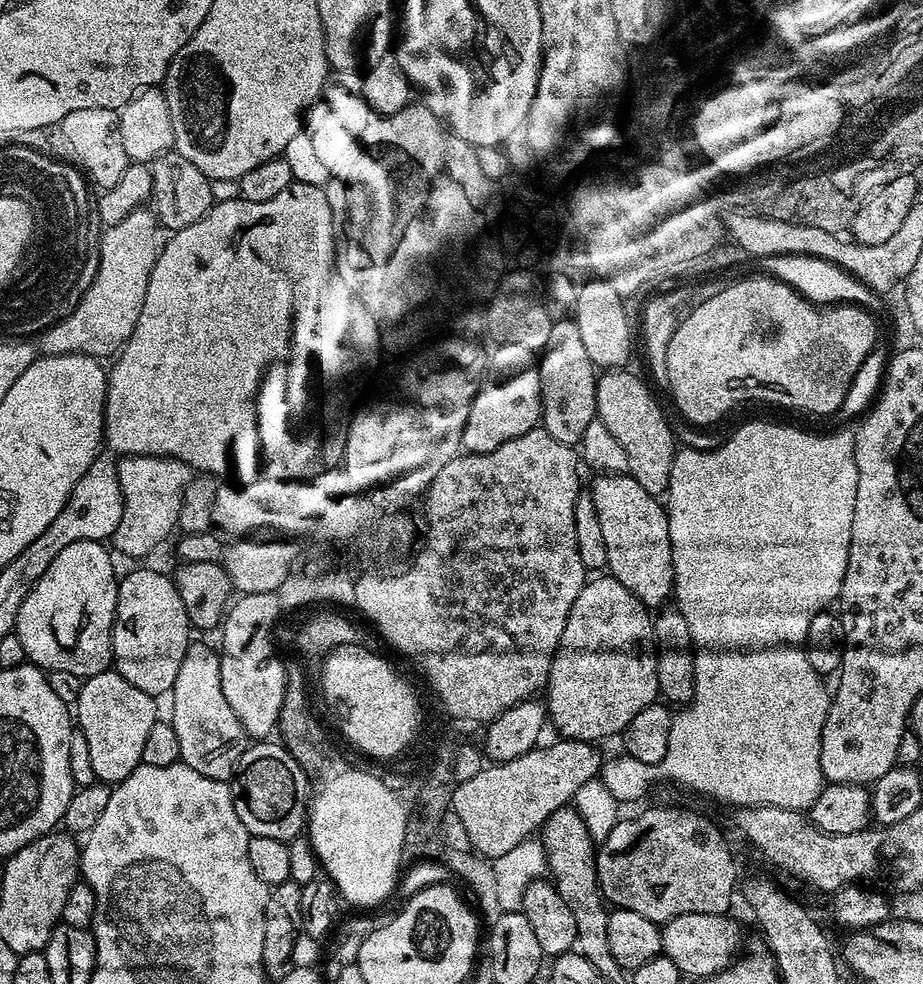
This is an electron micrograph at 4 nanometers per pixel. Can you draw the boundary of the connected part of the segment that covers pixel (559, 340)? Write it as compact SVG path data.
M575 319L557 320L546 338L546 346L539 353L540 369L540 424L558 442L579 445L586 426L597 419L596 381L598 369L596 363L586 354L586 346L578 335Z

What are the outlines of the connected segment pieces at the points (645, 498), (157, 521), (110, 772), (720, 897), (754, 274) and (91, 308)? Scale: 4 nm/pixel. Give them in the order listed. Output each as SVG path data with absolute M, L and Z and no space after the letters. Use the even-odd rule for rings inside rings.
M630 475L595 477L590 495L594 502L594 510L598 510L598 527L602 529L602 539L606 542L607 571L634 598L638 598L649 610L660 610L669 603L674 582L674 566L672 565L672 547L670 546L670 526L665 505L657 497L646 494L638 482Z
M163 454L154 456L121 456L115 461L118 482L124 499L122 522L112 535L115 551L124 556L144 556L152 552L171 532L177 531L178 509L182 493L192 481L194 470L186 462Z
M115 670L99 672L84 680L74 705L74 720L78 730L86 734L90 763L94 765L99 783L109 786L120 784L141 764L146 737L158 718L156 704L157 697L146 694L146 690L138 690L138 686L126 682L126 678Z
M648 808L629 820L617 819L614 830L599 845L596 853L596 873L600 890L609 905L634 910L642 918L663 925L678 914L725 915L732 904L732 891L737 891L736 860L724 841L724 836L708 820L684 808Z
M786 255L762 256L755 261L755 264L756 268L743 277L747 284L752 284L752 280L768 280L768 284L780 284L780 288L788 288L788 292L792 292L792 296L796 296L796 300L804 300L804 304L808 304L808 308L812 308L812 312L844 312L844 308L848 308L848 312L870 314L872 319L877 322L883 321L882 318L886 316L885 306L876 292L851 273L844 271L836 264L831 264L830 261L818 260L807 255Z
M147 207L134 210L130 218L118 222L118 226L104 228L100 237L100 261L97 266L96 277L85 290L84 296L68 316L62 317L56 324L50 325L39 333L38 348L45 356L94 356L97 358L115 357L125 342L130 338L134 326L138 326L138 314L142 314L142 302L146 302L146 286L150 286L150 274L154 270L158 240L158 221Z

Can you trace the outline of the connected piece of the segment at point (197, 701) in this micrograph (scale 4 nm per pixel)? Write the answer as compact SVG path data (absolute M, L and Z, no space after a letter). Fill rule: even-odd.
M189 643L186 658L182 658L182 667L178 669L178 678L174 678L174 686L170 693L172 699L170 722L174 726L174 734L178 734L178 750L183 764L190 766L190 770L198 770L198 774L206 774L206 778L228 782L233 779L240 756L246 747L244 727L242 722L238 722L238 714L230 710L230 702L226 702L226 694L222 694L219 651L213 645L211 648L208 644L196 643Z

